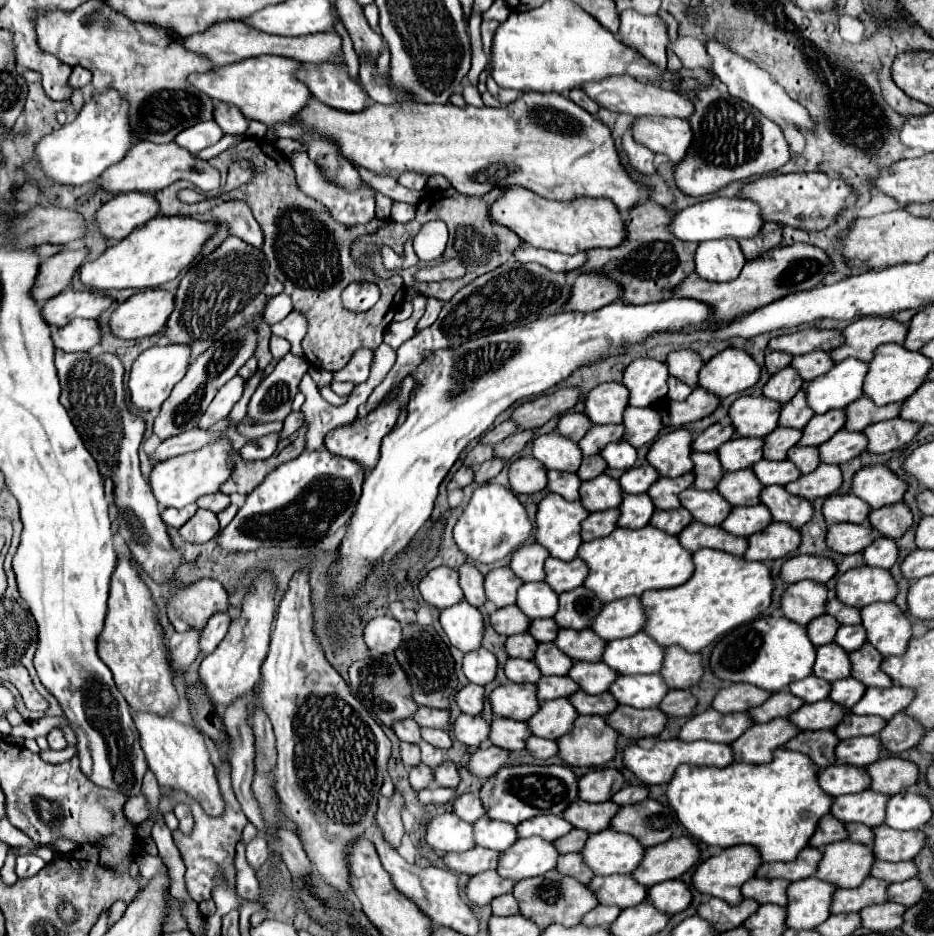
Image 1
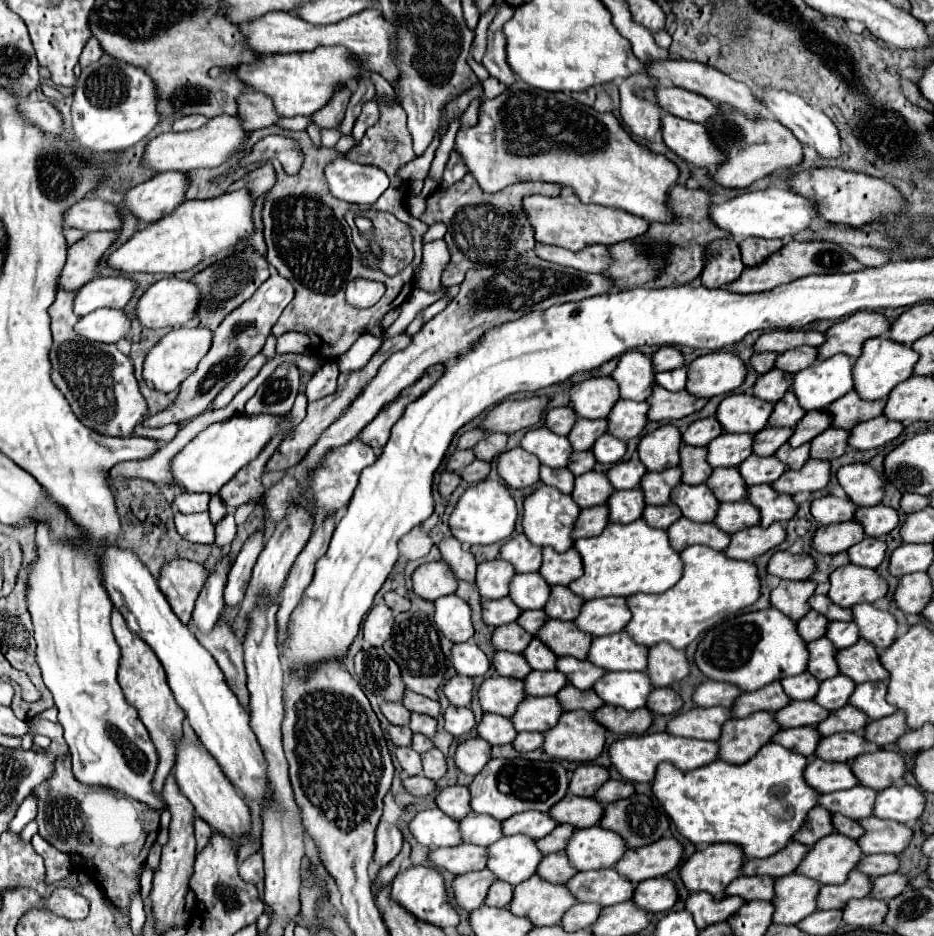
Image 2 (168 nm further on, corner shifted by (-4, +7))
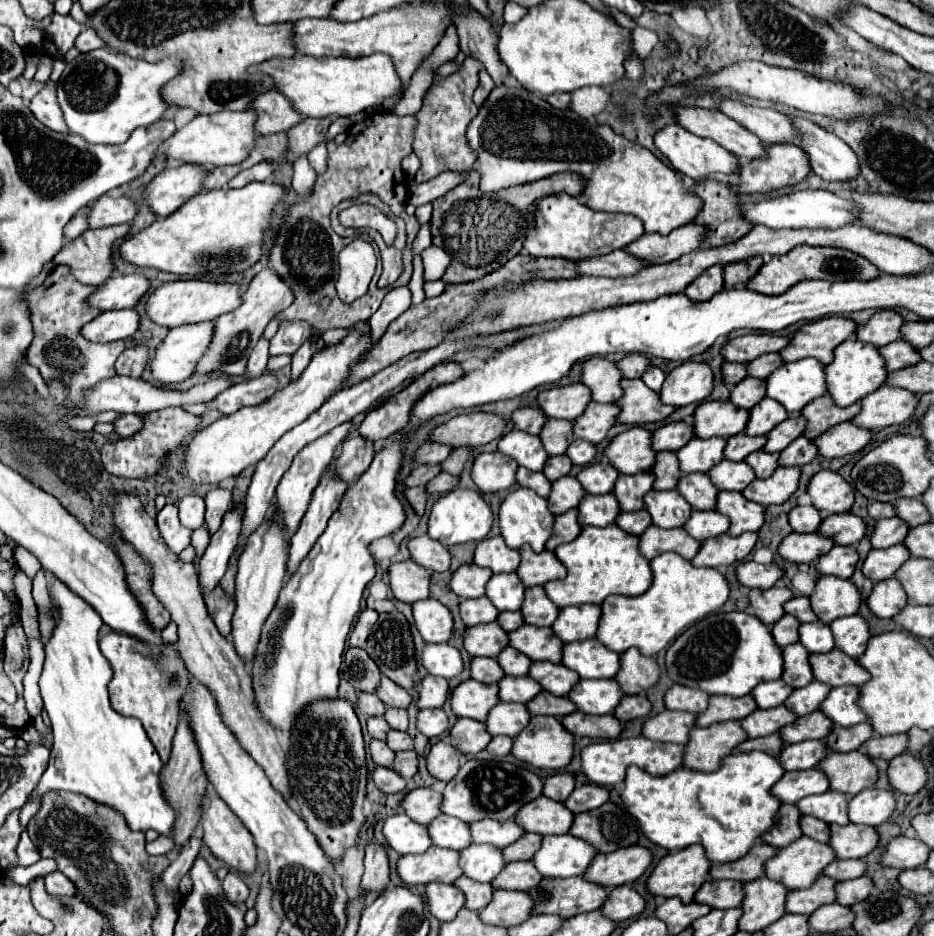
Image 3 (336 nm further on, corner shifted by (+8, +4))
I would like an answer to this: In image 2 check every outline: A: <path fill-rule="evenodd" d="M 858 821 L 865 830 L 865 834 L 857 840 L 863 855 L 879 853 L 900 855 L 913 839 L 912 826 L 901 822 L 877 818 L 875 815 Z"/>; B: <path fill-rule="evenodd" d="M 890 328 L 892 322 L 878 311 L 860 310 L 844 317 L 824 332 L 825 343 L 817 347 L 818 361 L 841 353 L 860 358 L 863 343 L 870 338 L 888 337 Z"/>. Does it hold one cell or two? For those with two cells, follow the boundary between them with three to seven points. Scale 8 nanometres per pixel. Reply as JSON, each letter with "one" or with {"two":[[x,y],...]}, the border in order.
{"A":"one","B":"one"}

